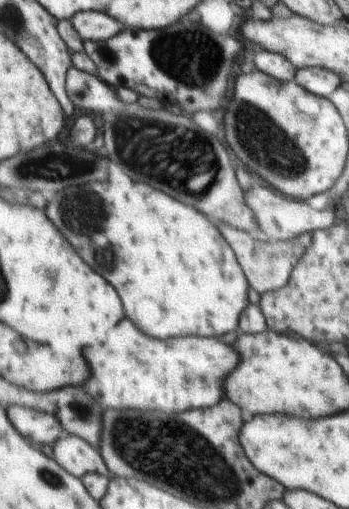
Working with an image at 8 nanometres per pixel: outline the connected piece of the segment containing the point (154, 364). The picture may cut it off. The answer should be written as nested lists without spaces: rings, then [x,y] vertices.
[[[122,318],[108,334],[108,340],[98,347],[80,351],[94,371],[85,372],[82,388],[103,407],[117,410],[133,409],[143,412],[164,411],[182,413],[186,409],[204,409],[215,406],[225,397],[225,380],[238,367],[238,352],[224,344],[218,336],[186,336],[159,340],[138,329],[133,321]]]

